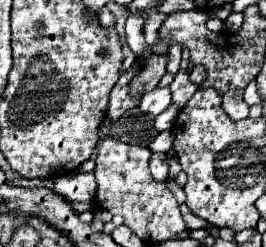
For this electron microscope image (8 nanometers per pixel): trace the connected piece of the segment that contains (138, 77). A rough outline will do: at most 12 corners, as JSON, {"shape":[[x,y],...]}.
{"shape":[[166,55],[152,59],[130,81],[130,97],[152,91],[166,73]]}

